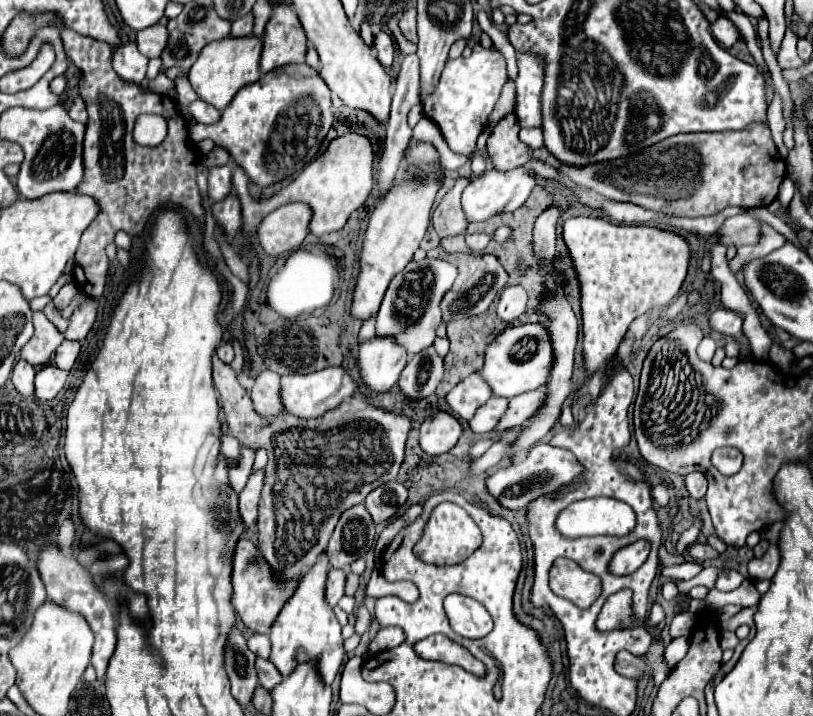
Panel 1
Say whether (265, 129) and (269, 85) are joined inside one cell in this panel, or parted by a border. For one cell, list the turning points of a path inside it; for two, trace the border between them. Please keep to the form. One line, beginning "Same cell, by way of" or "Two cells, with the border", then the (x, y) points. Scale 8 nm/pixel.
Same cell, by way of (266, 128), (263, 109)

